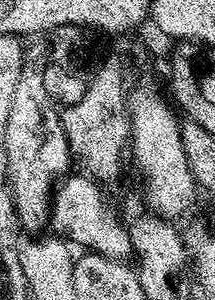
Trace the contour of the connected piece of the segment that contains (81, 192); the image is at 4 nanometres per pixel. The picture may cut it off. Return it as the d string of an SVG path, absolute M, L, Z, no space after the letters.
M77 173L71 174L70 176L67 176L66 179L62 181L58 185L58 187L55 188L55 193L54 193L54 198L51 200L51 228L53 227L57 230L55 231L59 236L62 236L63 238L66 238L69 242L72 242L75 246L78 245L84 245L87 250L96 252L97 254L100 254L102 256L106 256L109 259L114 259L114 251L120 251L120 249L124 249L126 245L131 245L130 241L130 232L129 230L125 227L122 226L120 227L120 223L117 219L117 217L114 215L113 211L106 205L104 201L104 197L99 189L101 187L93 178L90 178L89 176L86 176L85 174Z

